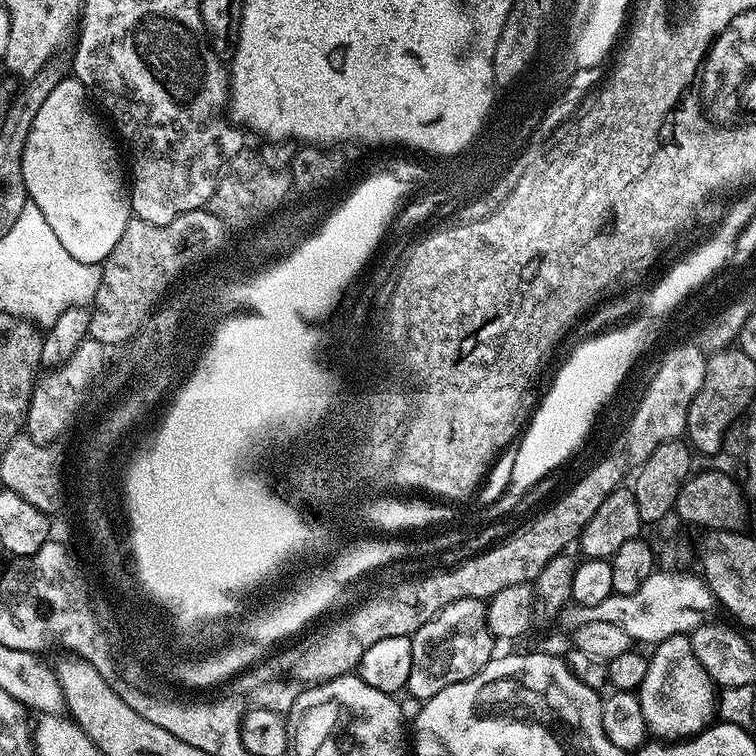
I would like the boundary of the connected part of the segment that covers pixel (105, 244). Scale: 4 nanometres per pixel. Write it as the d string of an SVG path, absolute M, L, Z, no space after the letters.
M62 78L58 86L50 90L46 102L42 102L38 114L34 114L34 122L26 138L26 150L22 154L22 178L26 182L29 201L42 210L47 225L54 230L63 249L78 262L103 265L110 250L114 250L118 243L118 238L122 238L122 230L126 230L133 215L130 192L126 187L125 165L124 168L120 165L120 156L111 138L104 133L103 126L96 121L88 104L90 93L81 80Z

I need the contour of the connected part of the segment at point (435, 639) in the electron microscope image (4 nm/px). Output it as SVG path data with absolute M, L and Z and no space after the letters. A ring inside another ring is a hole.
M483 600L450 602L450 606L434 614L434 618L413 632L411 637L412 665L406 692L422 701L434 698L434 694L446 690L446 686L454 686L454 682L474 678L474 674L478 674L494 658L494 637L488 629L488 610Z

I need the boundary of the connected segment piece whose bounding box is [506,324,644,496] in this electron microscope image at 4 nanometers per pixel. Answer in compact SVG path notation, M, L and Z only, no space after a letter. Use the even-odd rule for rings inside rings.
M634 324L622 332L614 332L600 340L593 336L579 341L570 351L566 362L553 377L556 386L546 402L538 402L522 437L519 439L515 462L512 463L506 492L512 496L522 496L532 490L532 482L542 476L548 468L559 463L578 444L584 430L588 428L592 413L608 397L610 388L620 380L636 350L642 344L644 326Z

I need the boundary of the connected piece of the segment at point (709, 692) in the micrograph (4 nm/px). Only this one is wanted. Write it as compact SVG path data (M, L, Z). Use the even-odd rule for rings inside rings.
M685 633L671 635L653 647L646 676L636 693L642 703L642 714L645 715L649 733L660 740L688 739L689 736L694 736L709 727L716 712L715 684L702 670L701 664L693 654L691 639Z

